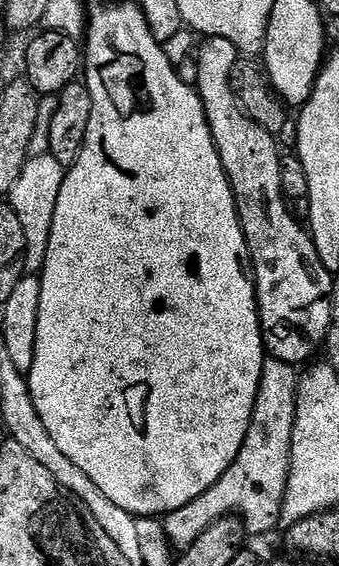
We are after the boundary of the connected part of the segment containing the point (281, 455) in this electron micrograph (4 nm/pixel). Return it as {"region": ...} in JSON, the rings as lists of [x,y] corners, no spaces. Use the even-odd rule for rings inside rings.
{"region":[[[270,356],[263,359],[263,371],[257,388],[257,400],[253,404],[253,416],[245,444],[237,452],[237,460],[229,464],[225,476],[213,484],[197,500],[177,508],[162,519],[167,539],[172,547],[186,548],[193,545],[197,536],[205,532],[217,520],[228,516],[242,518],[248,535],[267,534],[275,525],[280,525],[283,516],[285,488],[289,480],[291,463],[291,441],[297,416],[297,388],[300,375],[296,367],[280,358]]]}

